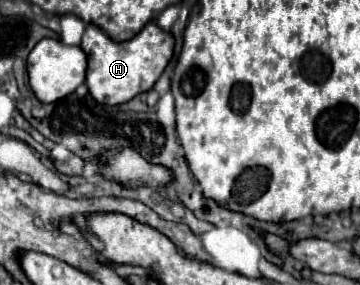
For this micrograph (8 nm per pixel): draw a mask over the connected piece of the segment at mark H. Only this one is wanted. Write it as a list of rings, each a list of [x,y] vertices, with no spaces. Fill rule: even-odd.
[[[152,20],[134,38],[116,42],[98,26],[88,24],[80,48],[88,56],[86,86],[90,94],[96,98],[96,102],[114,106],[114,104],[124,104],[132,100],[136,94],[148,92],[154,86],[154,82],[160,78],[160,74],[164,72],[166,64],[174,54],[174,36],[170,32],[164,32]]]

